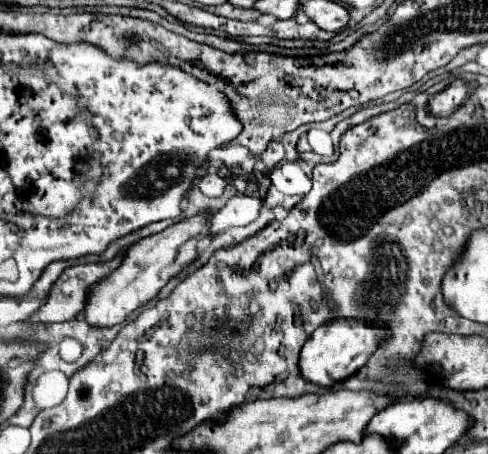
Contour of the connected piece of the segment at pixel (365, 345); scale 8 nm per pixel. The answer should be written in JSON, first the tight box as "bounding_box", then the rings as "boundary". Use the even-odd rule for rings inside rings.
{"bounding_box":[299,318,385,388],"boundary":[[[337,318],[335,322],[329,322],[325,326],[317,328],[315,334],[305,342],[305,346],[301,350],[301,358],[299,358],[301,376],[307,382],[329,388],[349,376],[353,376],[357,370],[361,370],[383,336],[385,336],[383,328],[369,324],[365,320]]]}

